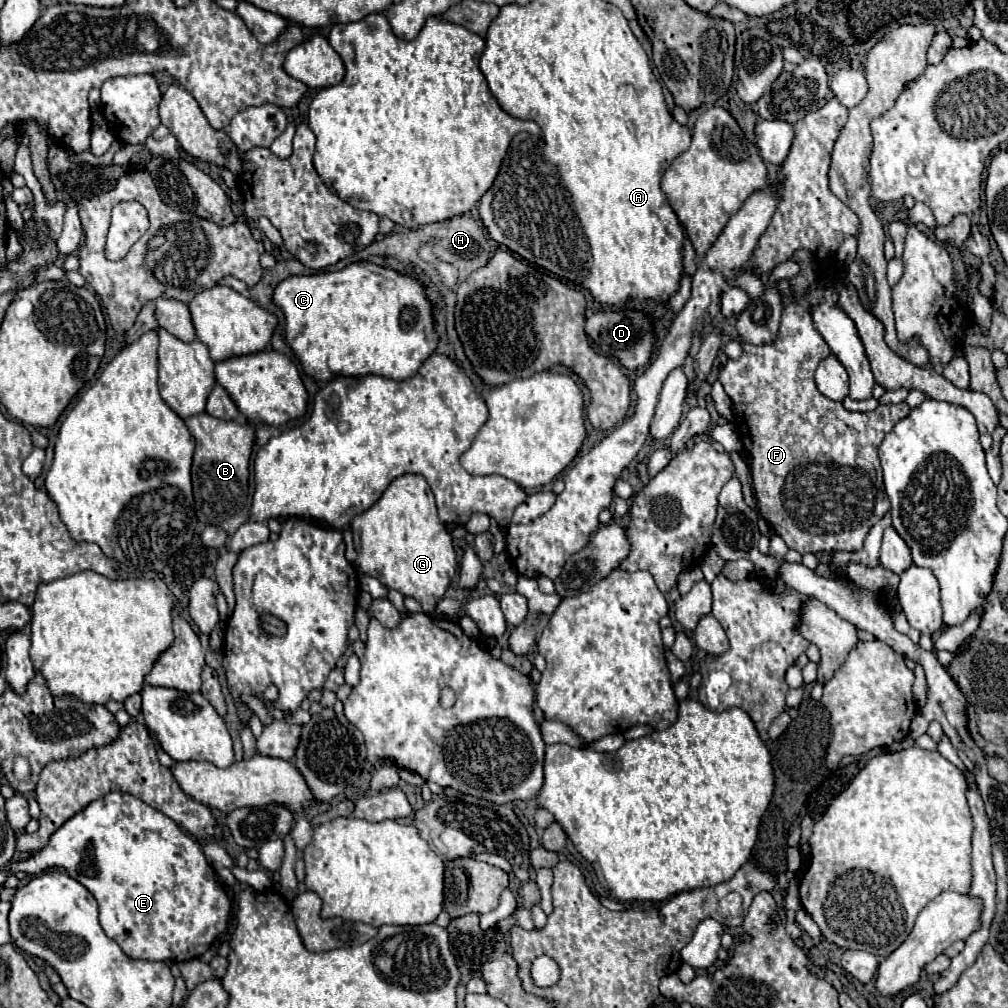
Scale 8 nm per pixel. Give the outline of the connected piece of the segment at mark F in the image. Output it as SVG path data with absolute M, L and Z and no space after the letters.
M789 303L783 307L781 329L771 345L755 347L745 341L741 341L741 345L743 355L725 363L719 371L719 381L733 401L741 441L745 441L745 435L749 437L751 485L761 517L783 537L789 549L801 555L817 551L859 551L869 529L889 511L877 449L893 425L909 415L909 405L879 405L869 413L853 413L841 403L821 395L813 375L821 359L831 355L831 349L813 327L813 319L805 305Z

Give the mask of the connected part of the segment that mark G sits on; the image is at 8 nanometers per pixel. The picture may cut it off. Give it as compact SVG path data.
M415 473L397 477L371 509L351 521L351 531L357 567L389 589L405 597L415 597L421 601L423 611L433 615L437 601L443 597L457 571L457 556L451 533L437 517L435 497L425 477Z

